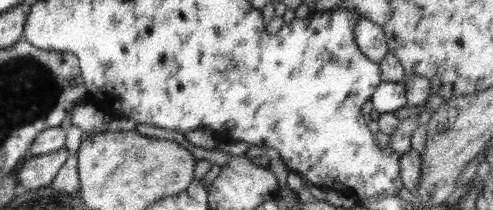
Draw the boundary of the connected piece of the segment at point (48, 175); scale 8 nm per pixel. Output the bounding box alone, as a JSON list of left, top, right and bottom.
[17,146,69,191]

